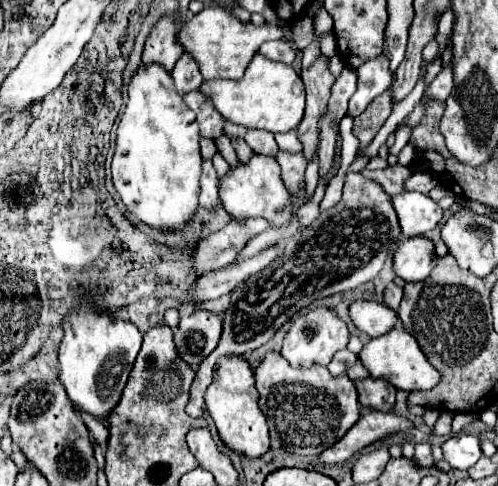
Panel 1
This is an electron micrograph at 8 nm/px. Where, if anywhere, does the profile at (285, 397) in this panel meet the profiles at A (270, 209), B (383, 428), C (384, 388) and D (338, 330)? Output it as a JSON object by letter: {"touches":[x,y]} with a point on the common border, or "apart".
{"A":"apart","B":{"touches":[343,435]},"C":{"touches":[357,396]},"D":{"touches":[300,366]}}

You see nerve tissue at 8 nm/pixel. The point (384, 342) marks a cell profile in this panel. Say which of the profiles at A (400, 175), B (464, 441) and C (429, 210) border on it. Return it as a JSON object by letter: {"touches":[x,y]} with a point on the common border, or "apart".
{"A":"apart","B":"apart","C":"apart"}

